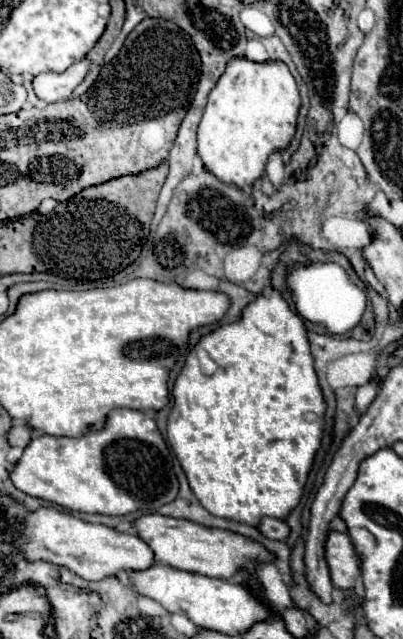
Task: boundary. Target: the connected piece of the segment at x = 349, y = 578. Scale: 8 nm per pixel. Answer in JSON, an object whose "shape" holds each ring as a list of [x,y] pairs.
{"shape":[[[329,531],[325,541],[325,559],[333,585],[339,589],[353,589],[355,579],[359,577],[359,557],[353,551],[353,543],[347,533]]]}

